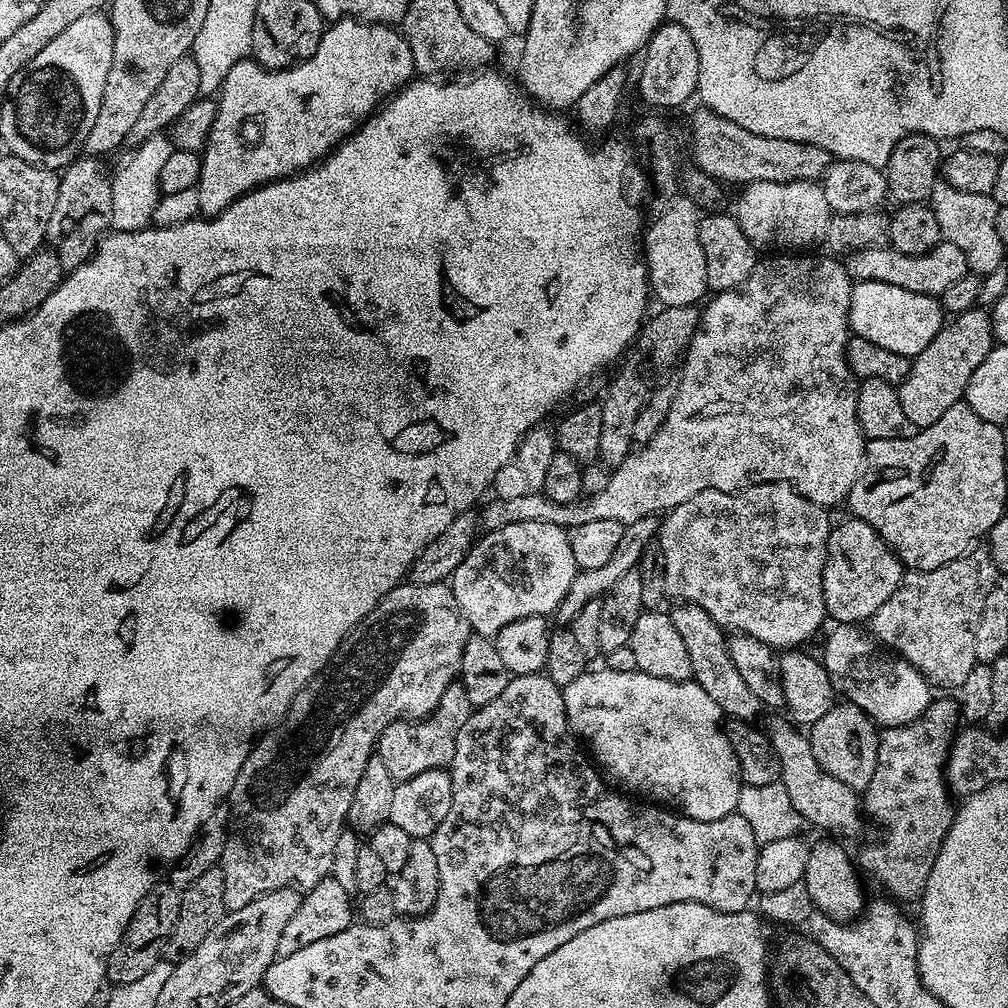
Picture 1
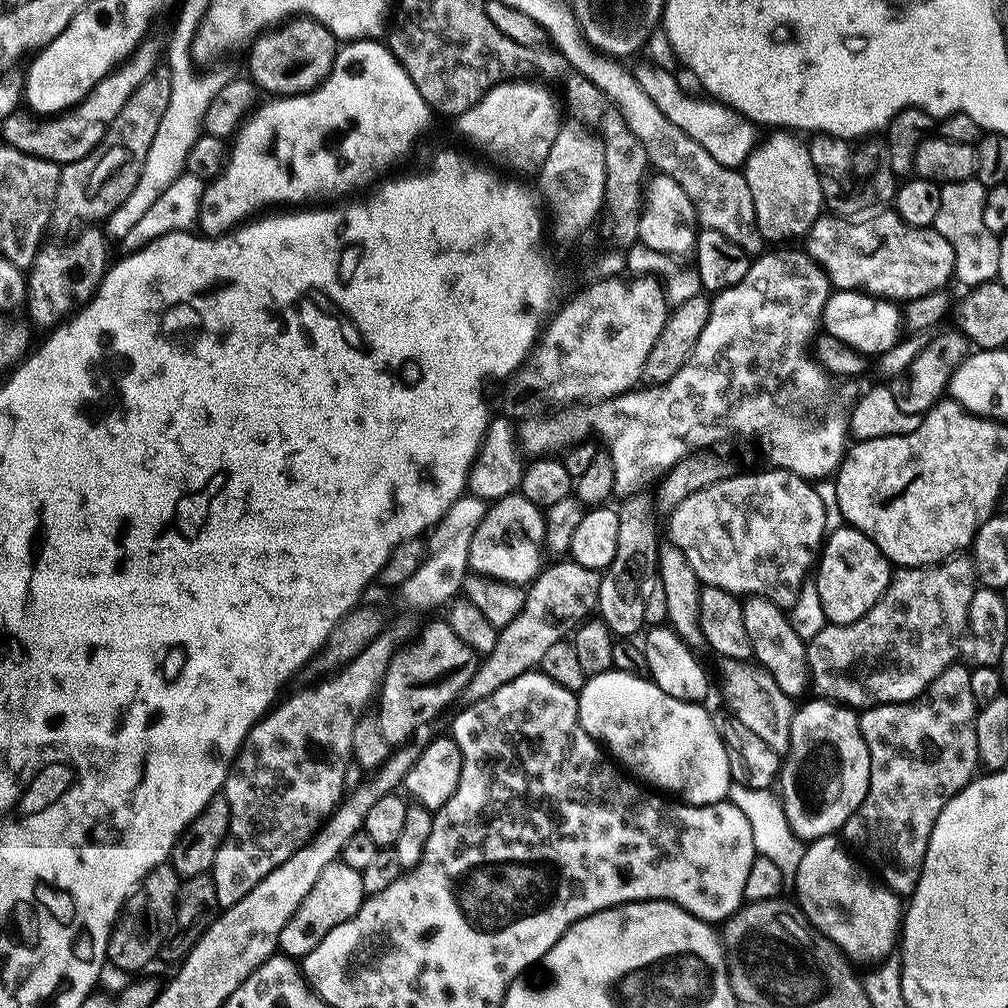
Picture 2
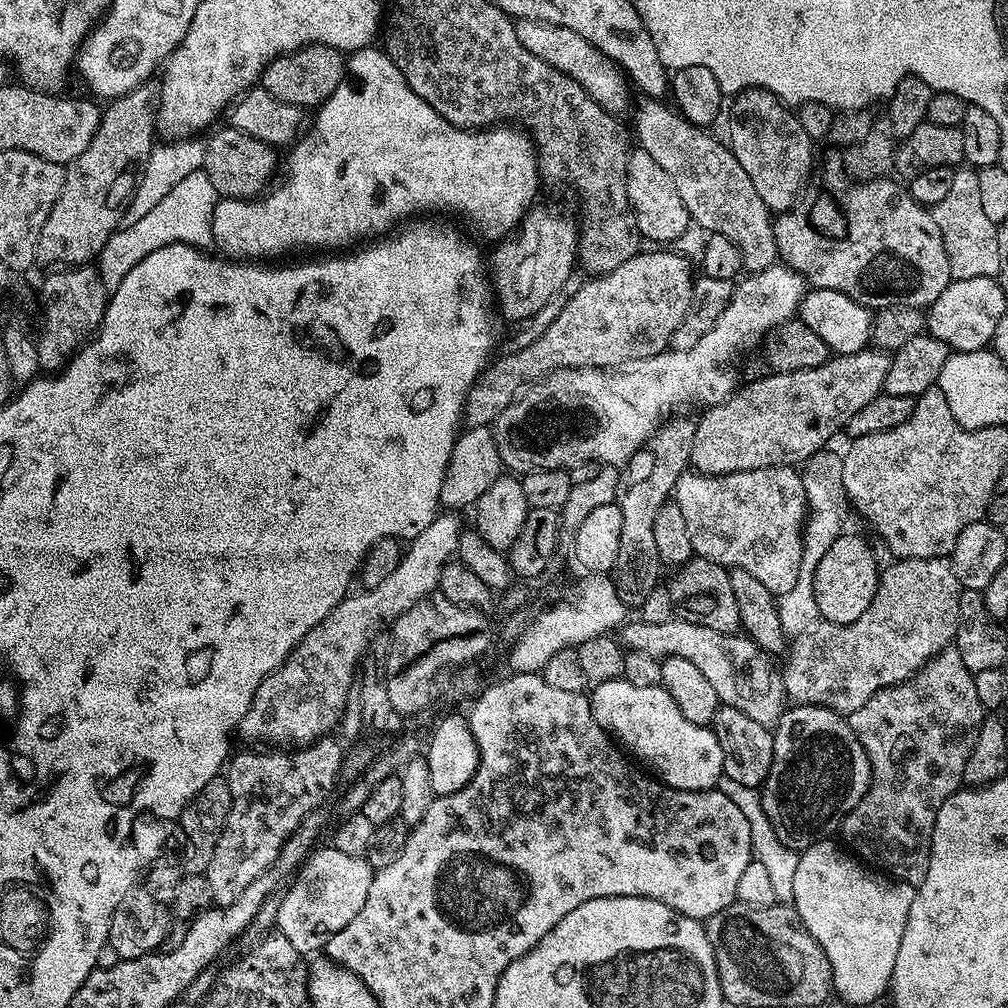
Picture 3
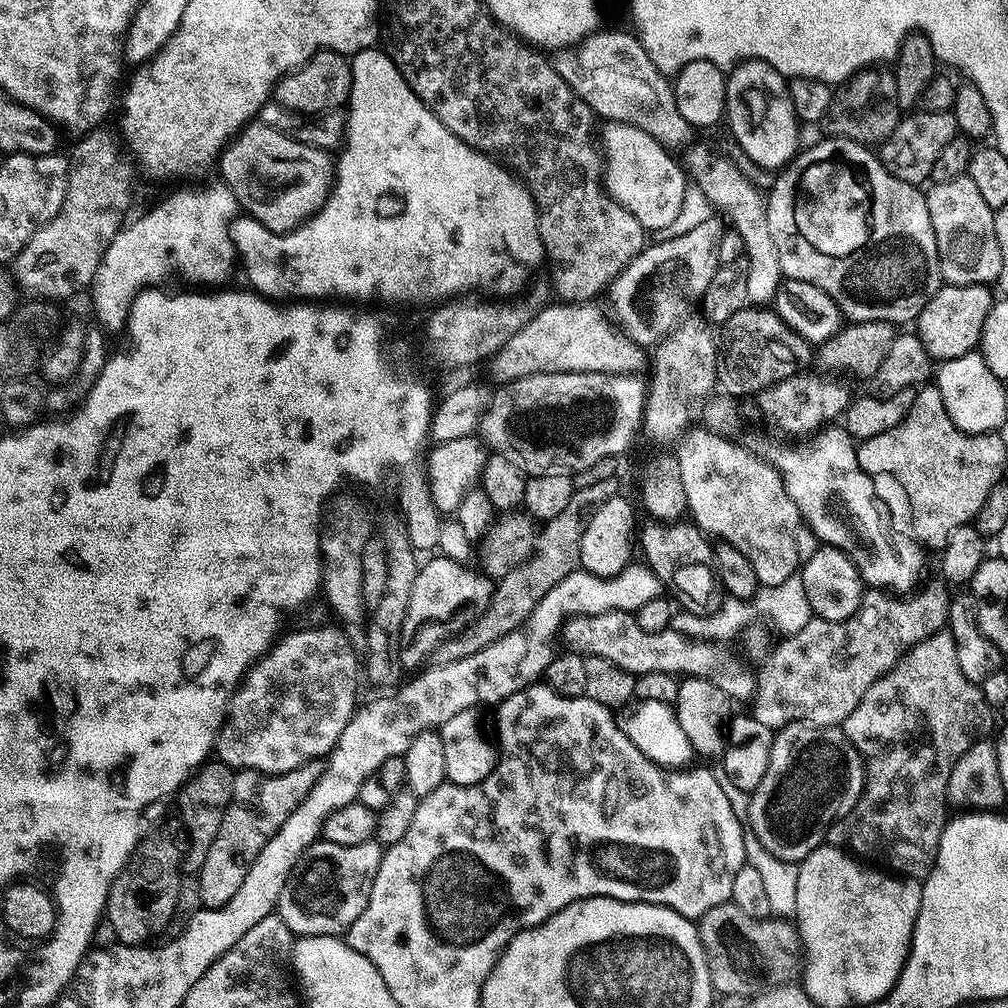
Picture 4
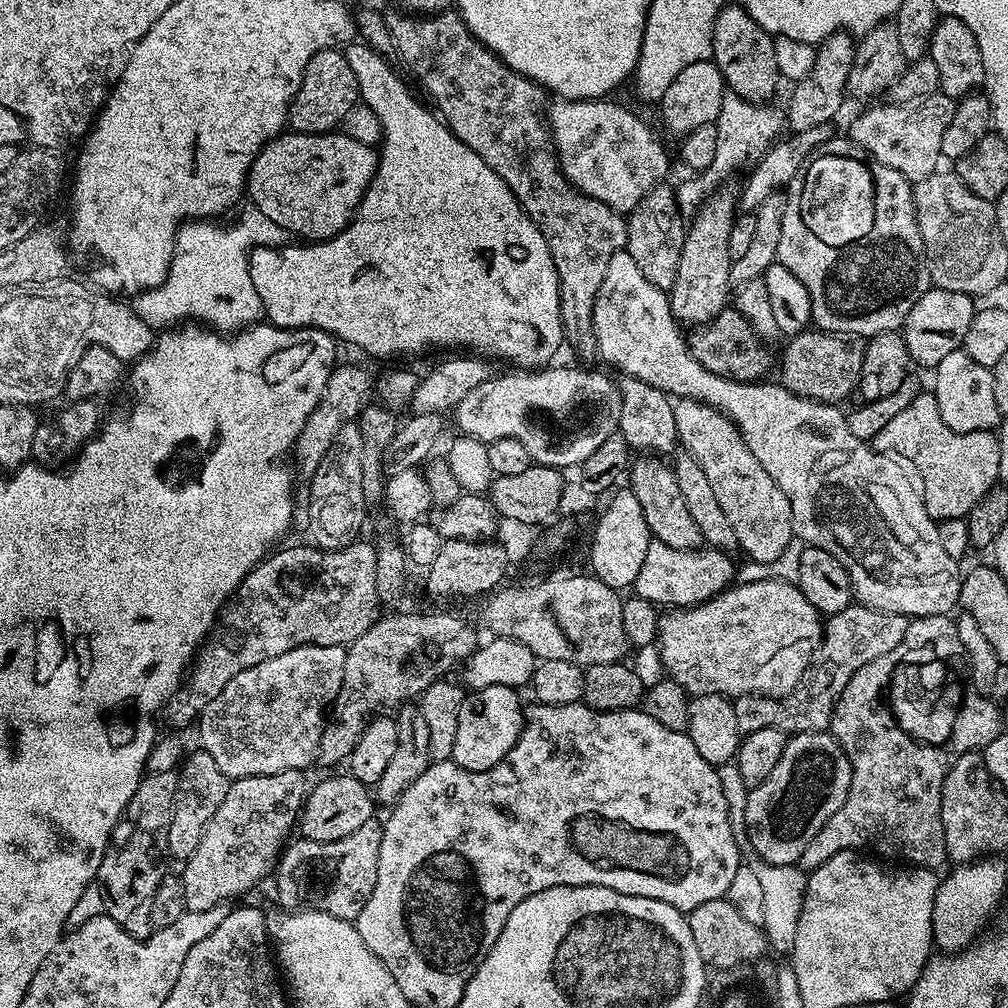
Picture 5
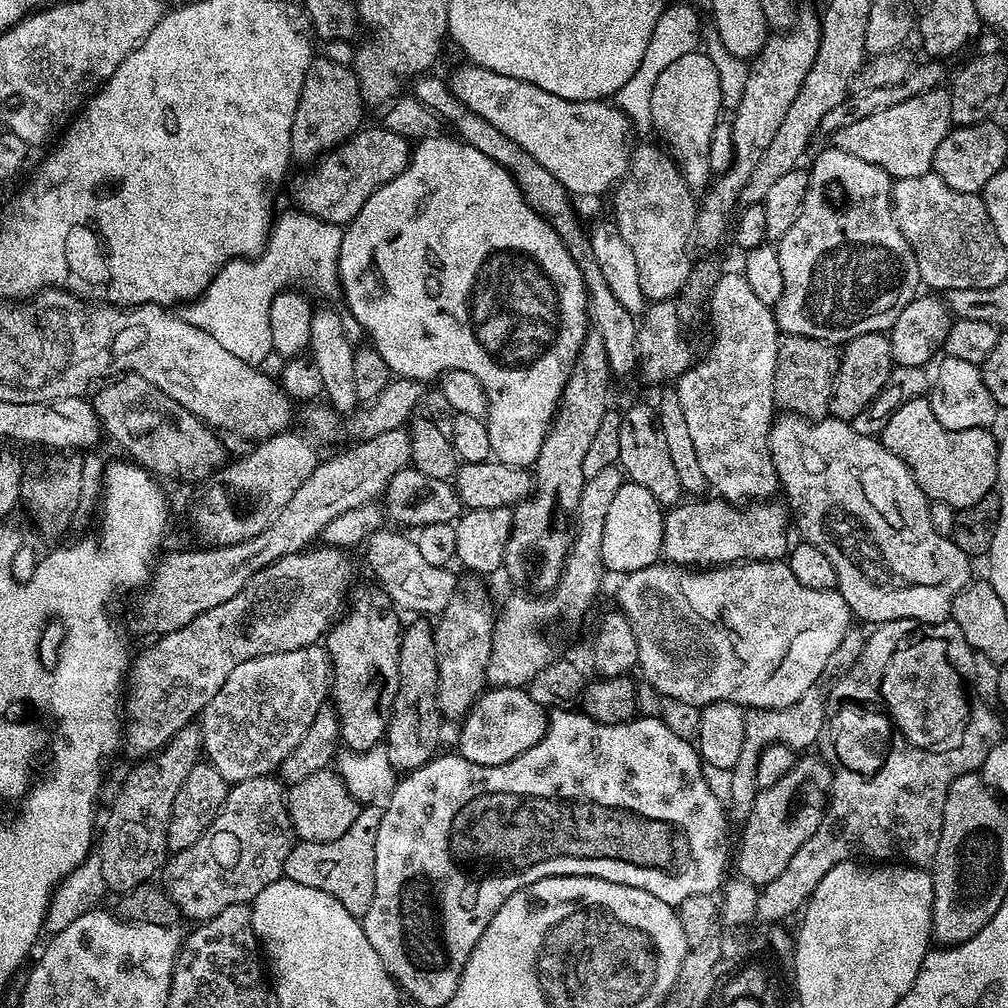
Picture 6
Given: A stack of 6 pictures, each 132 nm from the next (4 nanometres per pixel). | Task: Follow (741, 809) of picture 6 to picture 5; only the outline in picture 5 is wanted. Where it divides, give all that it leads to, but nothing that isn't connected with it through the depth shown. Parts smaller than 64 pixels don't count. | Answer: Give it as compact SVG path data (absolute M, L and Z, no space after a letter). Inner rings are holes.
M853 602L841 612L831 613L823 621L820 646L814 657L814 667L806 679L789 696L737 696L732 700L734 719L745 733L763 728L785 730L811 730L823 732L831 725L836 700L846 690L850 678L858 674L862 666L882 658L886 650L892 650L902 640L902 634L910 623L907 616L893 616L891 612L879 612L859 602Z

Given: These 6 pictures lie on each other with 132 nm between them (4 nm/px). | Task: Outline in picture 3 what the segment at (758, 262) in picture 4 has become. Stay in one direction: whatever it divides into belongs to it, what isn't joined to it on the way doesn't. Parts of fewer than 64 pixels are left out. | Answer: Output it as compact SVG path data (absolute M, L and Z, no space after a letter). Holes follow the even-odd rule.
M644 98L641 101L636 108L635 139L637 136L640 139L639 147L650 154L650 158L654 158L658 166L668 171L674 186L678 189L678 198L682 198L689 217L700 226L707 228L709 233L717 232L730 238L730 242L734 242L738 250L742 250L745 273L751 274L758 270L766 270L766 266L777 263L776 239L772 229L773 213L768 211L766 202L762 202L758 190L754 190L754 182L750 182L746 170L742 170L742 162L734 158L731 147L724 142L719 144L711 136L711 131L697 128L696 125L684 119L675 107L667 108L666 105L660 104L664 102L656 98Z

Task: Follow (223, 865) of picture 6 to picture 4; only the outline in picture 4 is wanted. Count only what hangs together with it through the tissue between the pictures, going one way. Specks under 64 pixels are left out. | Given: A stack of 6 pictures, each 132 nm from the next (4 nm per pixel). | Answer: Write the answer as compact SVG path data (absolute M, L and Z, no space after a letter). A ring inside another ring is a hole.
M311 760L308 764L298 766L289 772L265 774L251 770L240 770L232 781L232 801L224 809L224 817L220 829L216 831L214 842L210 846L210 854L206 854L206 862L202 862L202 870L198 873L200 902L205 908L220 908L246 878L250 866L258 858L262 846L270 842L270 838L286 822L286 818L310 794L310 786L318 782L324 764L320 760Z

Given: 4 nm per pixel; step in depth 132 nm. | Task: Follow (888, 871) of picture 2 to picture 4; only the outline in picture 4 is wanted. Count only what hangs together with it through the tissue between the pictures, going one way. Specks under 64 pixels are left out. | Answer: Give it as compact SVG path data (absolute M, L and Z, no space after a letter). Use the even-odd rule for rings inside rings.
M948 631L935 632L930 638L926 638L909 648L886 675L878 678L878 682L874 682L870 686L870 690L866 690L866 694L862 694L862 702L858 702L858 706L854 706L854 710L844 720L842 725L844 733L848 735L850 742L859 750L860 757L864 759L864 789L858 802L850 810L850 814L846 814L828 828L827 843L832 846L847 846L860 858L877 856L881 860L881 862L879 861L881 865L889 864L889 866L884 866L904 878L928 876L936 864L936 855L940 849L940 839L944 833L944 826L950 819L948 783L950 782L950 774L954 770L954 762L958 762L958 758L962 758L962 754L966 754L966 750L970 750L970 746L974 746L974 742L993 735L992 716L994 716L994 709L989 706L986 698L980 693L980 685L970 682L970 678L966 678L966 674L962 674L962 669L958 666L958 650L954 650L954 638Z

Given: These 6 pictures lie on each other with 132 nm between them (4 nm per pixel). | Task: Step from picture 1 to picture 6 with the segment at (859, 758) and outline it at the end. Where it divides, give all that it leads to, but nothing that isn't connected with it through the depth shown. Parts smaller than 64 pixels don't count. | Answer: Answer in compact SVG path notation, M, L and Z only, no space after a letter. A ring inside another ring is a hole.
M804 754L786 774L786 778L774 782L774 786L761 788L754 798L754 806L748 819L743 821L744 833L740 836L740 857L735 857L735 871L750 883L763 886L774 882L782 870L786 870L790 858L798 854L802 842L806 842L818 830L828 807L828 792L832 789L832 768L819 754Z

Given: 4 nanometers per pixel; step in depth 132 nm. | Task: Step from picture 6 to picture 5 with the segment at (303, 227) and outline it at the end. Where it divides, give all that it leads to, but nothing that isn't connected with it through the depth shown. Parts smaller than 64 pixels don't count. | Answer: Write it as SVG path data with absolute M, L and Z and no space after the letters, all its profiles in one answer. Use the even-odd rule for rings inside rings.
M255 206L247 207L239 209L240 217L237 218L236 224L230 225L229 228L223 228L220 222L213 222L208 218L189 220L181 224L176 231L176 253L172 255L168 277L157 288L142 292L135 297L136 315L142 317L143 320L155 322L157 325L158 323L168 324L164 326L193 320L221 334L242 332L257 323L264 316L264 307L258 298L258 290L254 290L254 278L250 278L249 255L254 246L279 248L287 245L290 233L282 226L278 226L278 222L270 222L270 218L262 214L262 210L258 210Z

